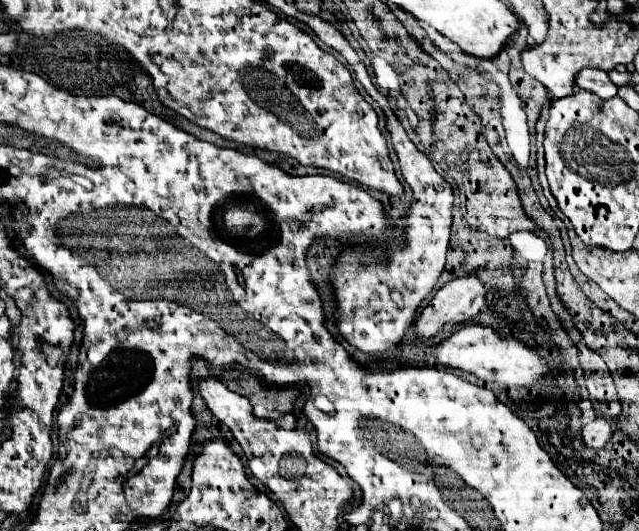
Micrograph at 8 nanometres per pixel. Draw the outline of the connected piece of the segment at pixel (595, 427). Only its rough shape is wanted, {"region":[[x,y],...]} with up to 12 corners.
{"region":[[609,418],[583,426],[585,448],[601,450],[611,438]]}

